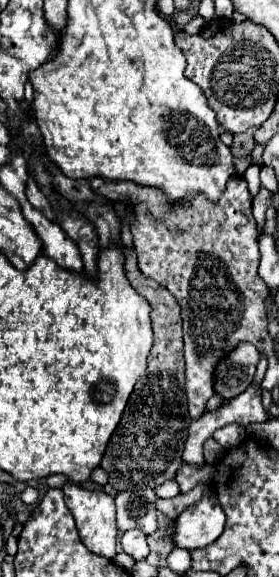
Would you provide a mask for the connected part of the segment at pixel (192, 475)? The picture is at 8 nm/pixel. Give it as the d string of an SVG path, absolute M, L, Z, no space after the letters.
M183 463L179 469L179 475L175 479L179 483L179 493L191 491L199 483L211 483L213 471L215 471L213 465L205 465L205 469L195 469L195 467L189 467Z

